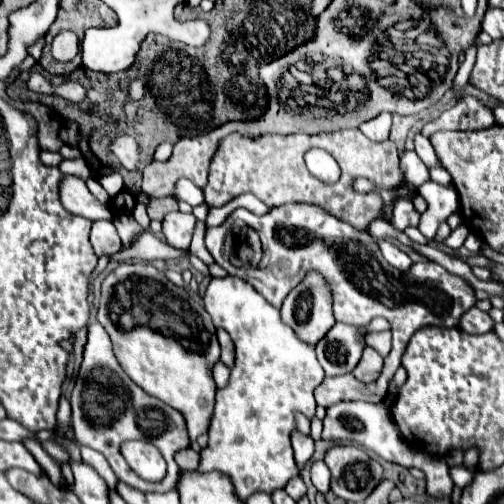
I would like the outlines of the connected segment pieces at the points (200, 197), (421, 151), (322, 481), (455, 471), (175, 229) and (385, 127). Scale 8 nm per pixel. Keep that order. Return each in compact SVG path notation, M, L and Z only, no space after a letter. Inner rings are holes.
M183 178L177 182L175 194L177 200L190 203L192 207L204 203L204 193L202 193L202 189L198 189L198 187L188 179Z
M416 133L416 137L414 137L414 151L422 157L422 161L428 165L428 167L434 167L434 165L440 165L438 163L438 159L436 159L436 155L434 155L434 149L432 149L432 145L430 145L430 141L424 137L424 135L420 135L420 133Z
M316 461L312 465L312 483L320 493L328 493L330 491L330 471L324 465L324 461Z
M460 465L460 467L452 467L450 469L450 475L452 475L452 479L454 479L454 485L456 487L460 487L460 489L464 489L464 487L468 487L468 483L472 481L472 477L474 477L474 473L476 473L478 469L476 467L464 467L464 465Z
M168 213L162 219L162 233L166 237L166 243L174 249L188 249L190 247L190 239L192 239L192 231L194 231L194 223L196 217L192 213Z
M380 113L380 117L374 117L372 121L362 123L360 131L372 141L384 141L384 139L388 139L390 123L392 123L392 115L390 113Z

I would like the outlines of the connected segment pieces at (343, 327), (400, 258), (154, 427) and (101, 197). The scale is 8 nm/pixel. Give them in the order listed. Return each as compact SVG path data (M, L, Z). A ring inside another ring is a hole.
M372 319L366 327L354 327L346 323L336 323L326 337L316 345L316 355L320 365L328 375L350 373L362 357L364 337L372 331L390 329L386 319Z
M378 241L378 245L380 245L380 251L382 251L384 259L386 259L392 267L396 267L396 269L400 269L400 271L408 271L408 269L410 269L412 261L410 261L410 257L408 257L404 251L400 251L396 245L392 245L392 243L388 243L388 241Z
M100 323L88 325L88 343L84 347L84 361L70 403L72 403L72 427L76 439L82 445L100 451L110 461L112 469L122 469L124 483L132 485L134 489L154 491L154 493L166 493L172 487L176 487L176 481L180 479L180 467L174 461L174 453L190 445L186 421L176 409L172 409L170 405L162 403L156 397L146 395L132 379L128 379L128 375L122 371L118 359L112 353L112 343L108 333ZM146 431L150 431L150 441L160 449L160 453L168 463L168 473L160 483L148 483L140 479L120 455L120 445L124 441L146 439Z
M90 177L86 181L89 191L103 204L106 204L109 200L109 195L105 189L100 185L98 179Z

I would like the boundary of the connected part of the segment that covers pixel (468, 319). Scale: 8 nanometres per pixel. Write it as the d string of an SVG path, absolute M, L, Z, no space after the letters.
M472 307L470 311L466 311L460 319L460 329L464 329L466 333L488 333L492 327L494 327L494 321L490 319L490 315L480 311L478 307Z

